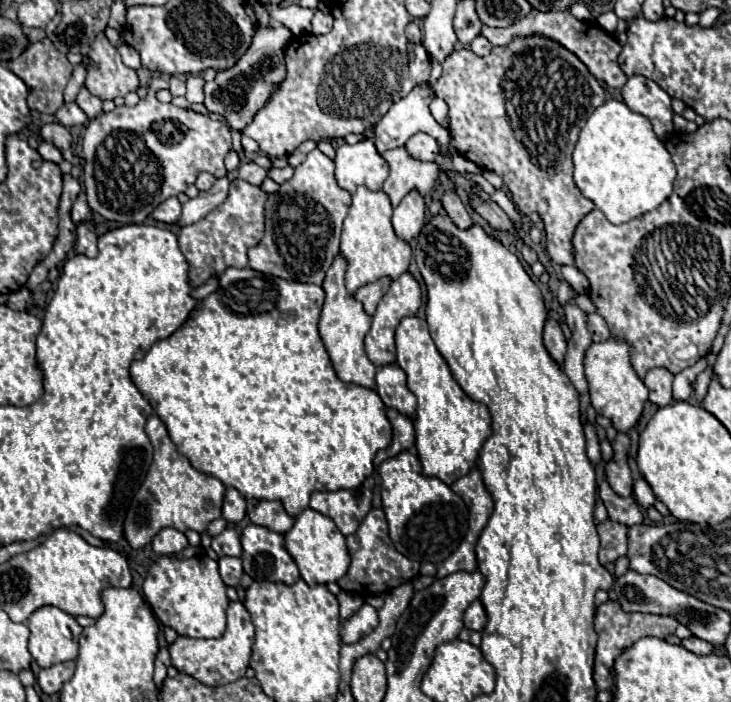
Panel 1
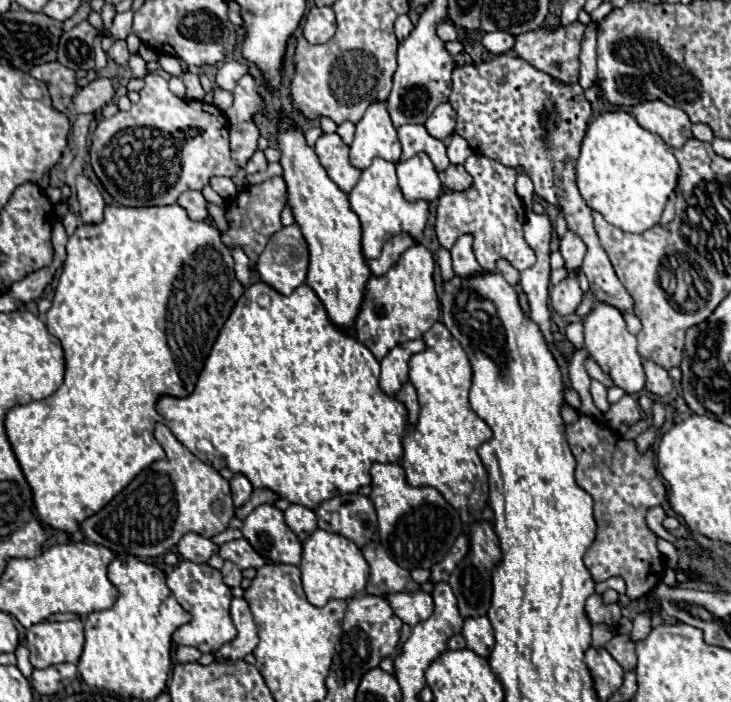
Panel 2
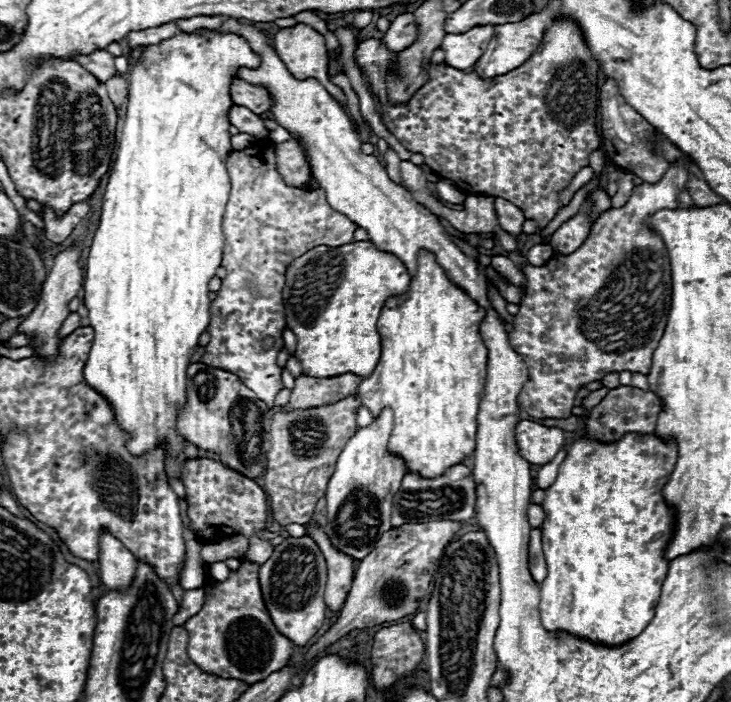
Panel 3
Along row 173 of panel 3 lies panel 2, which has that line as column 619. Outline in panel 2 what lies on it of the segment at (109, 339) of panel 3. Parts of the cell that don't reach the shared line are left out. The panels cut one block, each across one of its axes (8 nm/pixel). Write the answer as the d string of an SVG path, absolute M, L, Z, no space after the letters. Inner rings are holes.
M618 110L618 112L600 114L586 130L580 148L580 158L576 162L576 184L584 202L592 210L600 212L606 222L622 228L624 232L640 234L658 224L664 206L676 188L678 172L680 172L678 160L674 158L672 150L664 144L664 140L658 134L642 128L632 114Z

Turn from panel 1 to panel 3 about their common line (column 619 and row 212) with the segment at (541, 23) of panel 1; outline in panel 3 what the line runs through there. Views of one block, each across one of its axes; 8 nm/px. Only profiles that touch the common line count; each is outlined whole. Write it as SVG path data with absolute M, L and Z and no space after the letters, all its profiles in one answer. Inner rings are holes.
M86 198L86 200L82 200L82 202L76 202L76 204L72 204L70 206L70 210L62 216L62 218L58 218L56 216L56 212L50 208L50 206L46 206L44 208L44 224L46 224L46 230L44 230L44 236L48 238L48 240L52 240L52 242L64 242L70 234L72 234L72 230L84 220L84 216L88 214L88 210L90 210L90 198Z

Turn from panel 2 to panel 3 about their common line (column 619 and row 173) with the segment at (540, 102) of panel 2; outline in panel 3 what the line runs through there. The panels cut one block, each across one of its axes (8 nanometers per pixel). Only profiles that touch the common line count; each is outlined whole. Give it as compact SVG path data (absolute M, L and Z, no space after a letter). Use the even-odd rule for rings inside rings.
M296 140L274 144L276 168L288 186L302 188L310 180L310 166L306 162L304 150Z

